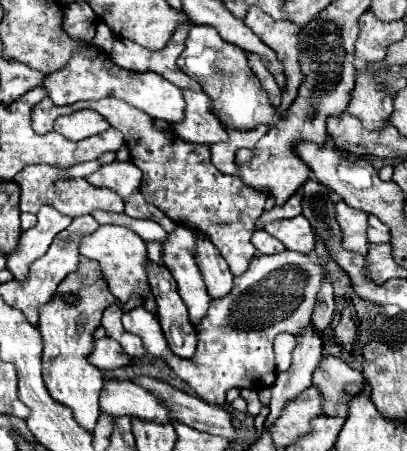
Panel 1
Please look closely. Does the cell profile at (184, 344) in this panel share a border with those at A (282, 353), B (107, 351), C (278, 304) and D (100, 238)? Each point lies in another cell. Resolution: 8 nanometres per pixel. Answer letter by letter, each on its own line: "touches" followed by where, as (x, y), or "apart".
A: apart
B: apart
C: touches (169, 346)
D: touches (147, 278)

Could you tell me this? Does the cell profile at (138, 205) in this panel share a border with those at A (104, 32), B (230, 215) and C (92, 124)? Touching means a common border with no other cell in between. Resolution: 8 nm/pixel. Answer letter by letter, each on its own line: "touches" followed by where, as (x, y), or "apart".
A: apart
B: touches (158, 207)
C: apart

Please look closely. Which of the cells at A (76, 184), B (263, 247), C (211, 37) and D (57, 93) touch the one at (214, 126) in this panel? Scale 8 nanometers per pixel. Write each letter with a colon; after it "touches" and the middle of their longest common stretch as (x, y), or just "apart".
A: apart
B: apart
C: touches (211, 110)
D: touches (184, 109)

